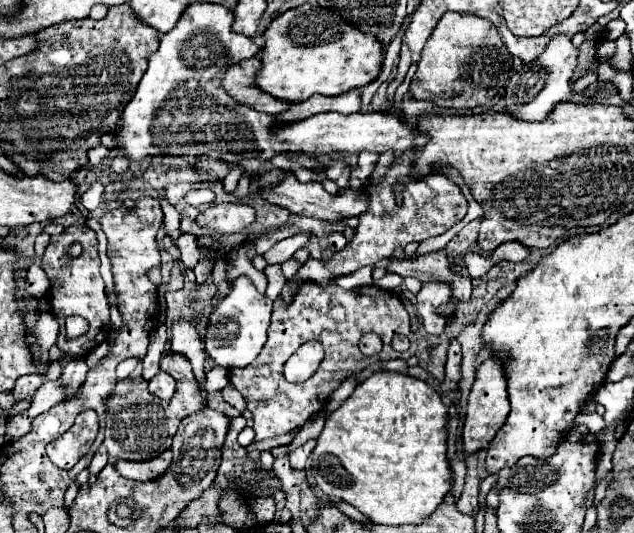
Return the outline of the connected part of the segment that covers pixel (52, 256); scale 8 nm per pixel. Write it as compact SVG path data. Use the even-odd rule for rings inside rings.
M71 226L67 230L63 230L63 234L59 236L51 236L51 244L45 250L45 256L41 260L43 270L47 272L47 278L51 282L51 288L47 292L47 300L51 306L51 314L57 318L61 330L59 330L59 340L57 346L71 354L73 358L85 356L89 354L95 346L99 346L103 340L107 340L109 332L111 332L111 320L109 320L109 302L105 292L105 284L101 274L99 274L99 254L97 254L97 238L95 232L87 226ZM73 242L79 242L83 246L83 254L79 258L69 258L67 250ZM67 316L83 316L89 322L89 330L79 336L69 340L65 336L65 318Z

